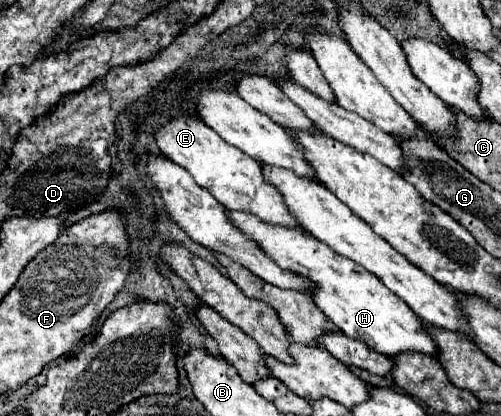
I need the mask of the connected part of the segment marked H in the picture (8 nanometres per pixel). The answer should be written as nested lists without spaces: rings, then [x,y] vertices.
[[[226,211],[226,215],[232,221],[232,225],[238,227],[248,239],[258,243],[262,251],[282,271],[302,275],[314,285],[310,293],[314,305],[344,335],[364,341],[370,349],[376,349],[376,353],[384,353],[388,357],[396,353],[404,353],[404,351],[436,355],[436,345],[430,341],[420,319],[412,313],[412,309],[404,301],[400,301],[394,293],[384,289],[384,285],[380,285],[380,281],[376,281],[372,273],[368,273],[366,269],[360,269],[360,265],[356,265],[354,261],[348,261],[346,257],[332,253],[328,245],[316,241],[314,237],[308,237],[298,227],[272,225],[244,211]]]

